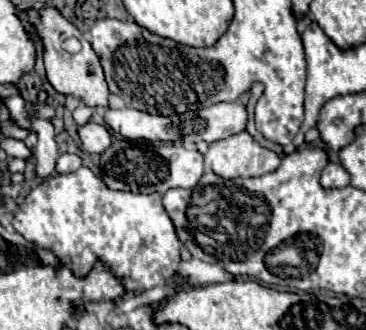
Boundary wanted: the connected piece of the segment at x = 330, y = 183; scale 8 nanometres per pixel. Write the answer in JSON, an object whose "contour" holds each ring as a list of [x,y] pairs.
{"contour":[[[329,163],[323,169],[321,185],[325,189],[341,189],[341,187],[347,187],[349,185],[349,173],[343,169],[341,163]]]}

